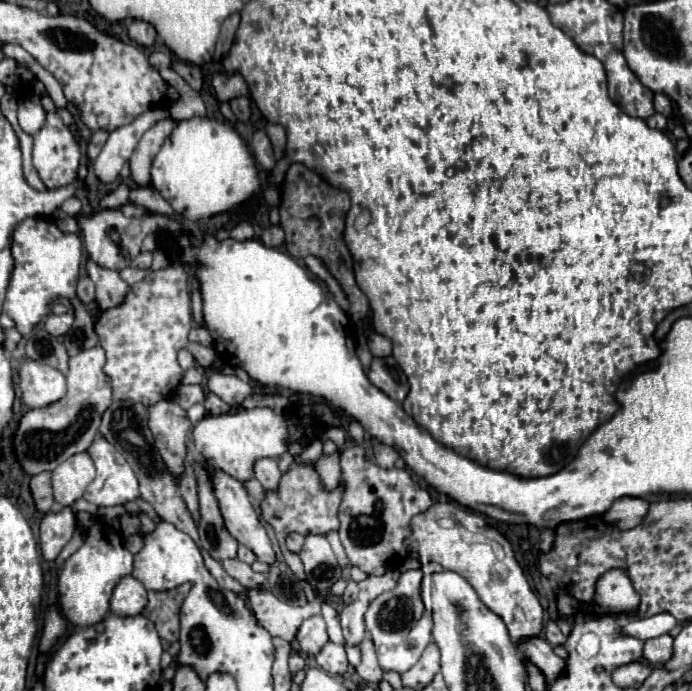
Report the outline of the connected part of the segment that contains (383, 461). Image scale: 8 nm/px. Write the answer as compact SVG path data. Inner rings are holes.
M376 443L374 445L374 457L376 457L376 463L382 469L390 469L390 467L394 467L394 461L398 459L398 453L396 453L394 447L388 447L384 443Z

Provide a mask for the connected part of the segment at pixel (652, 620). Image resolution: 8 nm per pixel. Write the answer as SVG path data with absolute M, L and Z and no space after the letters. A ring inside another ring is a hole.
M658 613L654 617L646 617L646 619L628 619L628 621L620 621L620 629L624 629L624 633L628 633L628 637L636 637L640 641L648 641L654 637L660 637L664 633L668 633L672 627L676 627L676 619L670 613Z

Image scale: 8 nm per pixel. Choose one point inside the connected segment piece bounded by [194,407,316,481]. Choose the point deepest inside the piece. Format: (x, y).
(232, 443)

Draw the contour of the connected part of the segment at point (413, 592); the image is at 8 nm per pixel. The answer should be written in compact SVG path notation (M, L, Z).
M410 569L402 573L398 585L392 591L378 595L364 615L364 625L374 641L378 663L384 671L396 671L396 673L408 671L412 665L416 665L424 647L430 643L430 627L428 633L412 633L412 629L418 625L418 621L426 611L420 599L420 581L422 581L420 569L418 571Z

